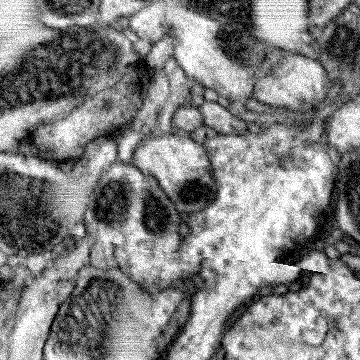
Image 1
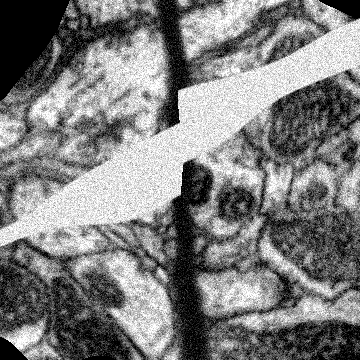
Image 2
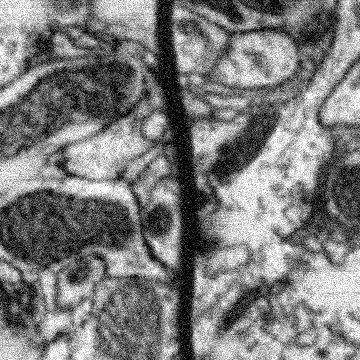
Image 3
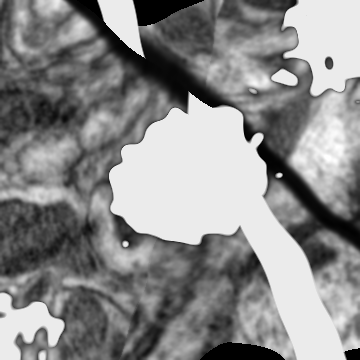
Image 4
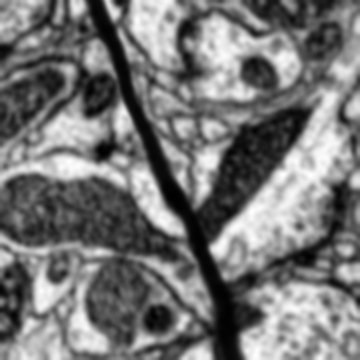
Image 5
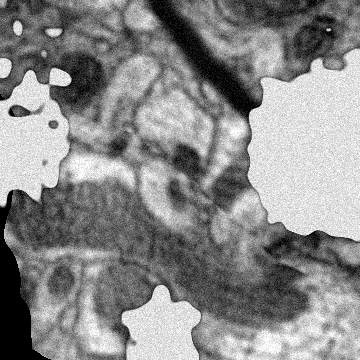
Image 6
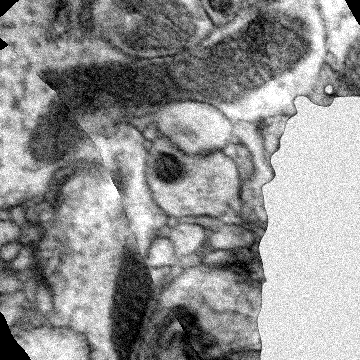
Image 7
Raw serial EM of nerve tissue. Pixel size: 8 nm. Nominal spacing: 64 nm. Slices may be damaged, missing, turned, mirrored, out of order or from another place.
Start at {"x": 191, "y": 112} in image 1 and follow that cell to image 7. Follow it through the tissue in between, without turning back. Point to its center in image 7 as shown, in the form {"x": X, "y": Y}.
{"x": 185, "y": 239}

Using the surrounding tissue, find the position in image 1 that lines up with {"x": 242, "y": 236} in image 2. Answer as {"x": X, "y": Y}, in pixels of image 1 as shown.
{"x": 91, "y": 175}

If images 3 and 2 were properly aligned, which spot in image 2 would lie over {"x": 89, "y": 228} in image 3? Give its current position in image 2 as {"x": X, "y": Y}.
{"x": 296, "y": 229}

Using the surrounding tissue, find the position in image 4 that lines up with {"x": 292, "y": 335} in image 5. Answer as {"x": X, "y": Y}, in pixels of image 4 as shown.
{"x": 358, "y": 275}

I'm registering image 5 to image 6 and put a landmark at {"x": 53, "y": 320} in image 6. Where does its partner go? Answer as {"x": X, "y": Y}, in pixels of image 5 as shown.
{"x": 48, "y": 314}

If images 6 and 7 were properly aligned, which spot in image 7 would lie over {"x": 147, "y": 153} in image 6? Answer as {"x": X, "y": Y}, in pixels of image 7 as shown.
{"x": 233, "y": 140}

